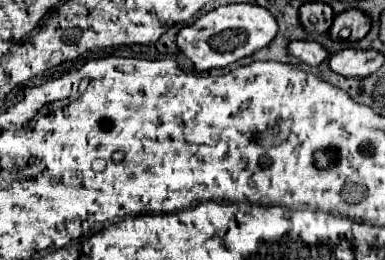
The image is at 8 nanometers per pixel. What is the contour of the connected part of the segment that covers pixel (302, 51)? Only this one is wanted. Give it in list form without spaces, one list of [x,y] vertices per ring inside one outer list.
[[[305,40],[293,42],[289,44],[289,52],[309,66],[319,66],[323,60],[329,58],[329,50],[319,42],[305,42]]]

